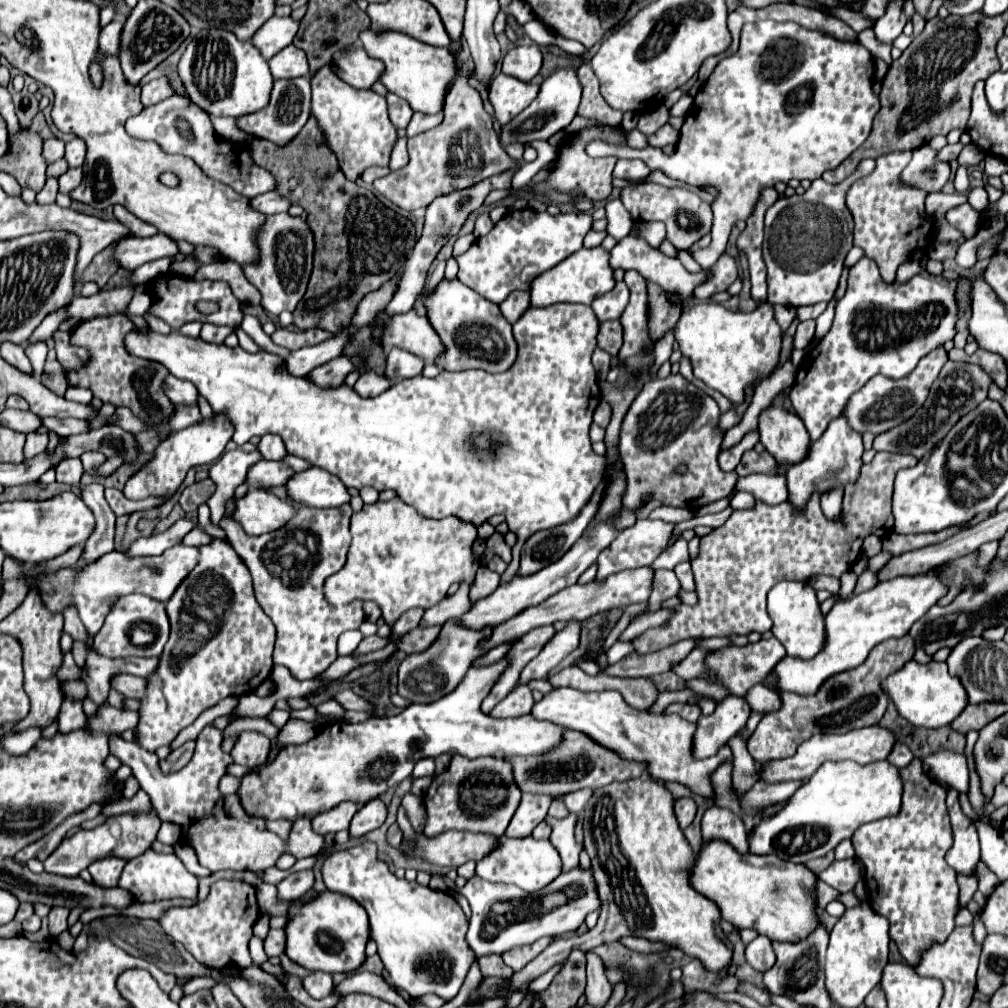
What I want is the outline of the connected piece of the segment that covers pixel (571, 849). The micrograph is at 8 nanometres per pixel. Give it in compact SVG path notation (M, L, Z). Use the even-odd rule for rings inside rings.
M568 814L564 820L556 820L556 818L548 818L548 824L552 826L552 834L550 834L550 842L554 844L554 848L562 854L562 864L564 864L564 872L572 870L578 864L578 854L582 850L582 846L576 842L574 838L574 828L576 828L576 814Z

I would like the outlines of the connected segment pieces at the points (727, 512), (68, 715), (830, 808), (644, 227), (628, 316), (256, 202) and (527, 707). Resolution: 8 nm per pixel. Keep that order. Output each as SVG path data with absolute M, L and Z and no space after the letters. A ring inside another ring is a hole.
M728 506L721 512L707 514L704 516L694 516L692 519L676 524L676 534L682 534L684 530L694 529L696 526L709 526L716 529L724 524L732 514L732 508Z
M64 700L60 716L58 716L58 732L72 732L76 728L84 728L84 724L88 724L88 720L82 712L82 702Z
M888 760L864 766L856 762L822 764L780 812L764 818L754 828L750 834L750 852L778 854L784 860L806 864L808 860L834 850L842 840L848 840L858 826L886 816L896 816L900 812L900 794L900 770Z
M638 222L638 238L646 240L650 246L660 248L660 244L666 240L666 228L660 222Z
M628 270L624 276L626 286L630 288L630 302L620 316L620 324L624 328L624 346L618 354L618 358L636 356L644 350L644 344L648 344L648 292L646 292L646 280L634 272Z
M266 192L266 194L260 194L256 198L250 200L252 202L252 208L256 208L258 212L270 216L270 214L278 214L278 212L288 212L290 208L290 200L280 196L278 192Z
M518 686L490 712L490 716L496 716L496 718L524 716L524 714L530 714L532 704L534 704L534 698L532 698L530 688L528 686Z

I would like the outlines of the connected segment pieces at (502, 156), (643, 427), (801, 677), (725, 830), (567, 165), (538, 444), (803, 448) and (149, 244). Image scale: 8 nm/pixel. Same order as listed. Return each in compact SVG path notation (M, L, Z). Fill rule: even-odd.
M472 56L471 59L458 59L458 64L460 76L446 95L442 124L408 138L408 164L372 182L376 192L392 200L402 210L426 208L436 196L470 188L498 172L506 172L508 168L518 170L524 164L524 160L516 160L506 154L492 128L492 116L482 106L480 94L468 86L467 73L474 69Z
M670 374L664 380L660 378L648 380L648 384L644 384L640 394L632 402L622 422L622 430L620 430L620 456L626 468L626 476L628 476L628 488L624 490L624 506L638 508L640 498L644 494L652 494L652 498L658 498L664 504L696 510L704 504L710 504L714 500L728 496L738 476L736 472L730 472L730 474L722 472L716 462L718 452L720 452L720 442L722 442L722 434L716 432L718 418L720 418L718 404L708 394L698 390L694 384L684 380L680 374ZM680 464L688 466L686 474L674 472L676 466Z
M950 562L934 566L930 568L930 572L924 574L896 576L892 580L878 582L874 588L860 592L848 600L836 602L826 614L826 648L820 652L820 656L814 656L812 660L800 660L790 656L782 658L774 668L774 672L778 674L778 690L796 694L816 694L822 682L830 676L860 666L876 644L888 638L906 636L912 624L922 618L928 608L934 606L948 592L948 586L942 582L942 570L946 566L950 566Z
M716 804L706 808L702 816L702 838L706 842L720 838L730 842L740 854L748 852L748 834L744 830L742 820L736 814L732 814L728 808Z
M604 126L604 128L592 128L592 130L584 130L582 134L574 136L574 138L568 138L566 144L558 150L558 166L556 170L550 174L548 182L540 182L540 184L534 184L538 190L548 190L548 196L552 200L560 200L560 202L566 202L566 200L574 200L568 192L576 190L576 188L582 188L586 192L586 198L590 198L592 202L598 202L598 200L606 200L612 192L612 168L616 164L616 158L590 158L586 152L584 152L584 144L592 138L602 138L602 140L608 140L608 142L614 142L614 144L624 144L624 138L622 134L616 130L616 128L610 128L610 126Z
M552 304L552 306L544 306L544 308L528 308L528 312L514 324L514 338L518 344L518 358L512 364L512 368L508 368L506 372L500 374L488 374L484 370L468 370L468 372L450 372L443 370L436 378L424 378L424 376L414 376L414 378L406 378L400 382L394 382L386 392L382 392L380 396L374 398L362 398L358 396L350 386L342 384L338 388L316 388L308 378L296 378L292 374L288 374L282 368L282 360L276 354L270 352L256 352L250 354L246 350L242 350L240 346L236 348L228 348L226 344L210 344L204 342L200 338L188 338L182 336L180 332L170 332L170 334L158 334L152 332L150 328L138 328L134 332L130 332L124 338L124 346L130 354L144 358L144 360L152 360L158 364L164 364L168 368L170 374L174 374L176 378L188 380L192 382L198 392L210 402L214 412L226 412L226 416L232 420L234 424L234 442L238 446L246 444L252 436L264 436L264 434L278 434L282 436L282 440L286 442L286 448L290 450L292 456L298 458L306 458L310 460L314 466L338 476L348 488L364 488L364 486L372 486L376 490L394 490L406 504L414 506L420 514L424 514L426 518L446 518L446 516L456 516L464 522L476 524L476 528L480 524L484 524L490 516L494 514L504 514L506 522L510 522L510 530L516 534L516 543L512 547L512 561L508 565L506 571L502 574L502 582L510 582L519 568L520 555L524 540L544 528L552 528L552 526L560 526L566 520L572 520L580 508L584 508L588 504L588 494L594 492L594 488L600 484L602 480L602 472L604 472L604 464L606 458L598 456L592 446L590 446L590 438L588 438L588 428L592 424L592 406L596 406L596 398L591 390L600 388L596 374L594 374L594 366L590 362L594 346L596 346L596 332L598 332L598 320L592 312L590 306L584 304Z
M768 406L760 412L758 432L764 448L778 462L796 464L808 454L810 436L802 420L780 406Z
M162 232L152 238L138 238L138 236L122 238L114 248L116 264L128 272L136 270L146 262L158 260L164 256L176 256L176 254L178 254L176 242Z

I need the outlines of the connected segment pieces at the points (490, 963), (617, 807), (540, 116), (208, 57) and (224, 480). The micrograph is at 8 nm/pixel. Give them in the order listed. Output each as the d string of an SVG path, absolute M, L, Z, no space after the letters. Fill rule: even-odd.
M484 956L478 960L482 976L500 976L502 974L502 958L500 956Z
M648 776L626 782L612 782L596 788L582 812L584 850L592 860L592 872L598 882L602 910L596 928L572 938L556 938L536 960L514 974L514 984L536 980L554 964L564 962L572 950L592 950L600 944L616 942L622 936L640 936L654 942L666 942L684 954L698 958L706 970L722 970L732 948L718 940L718 906L694 892L688 884L688 870L694 852L684 838L674 816L674 798L664 784Z
M568 64L564 68L558 68L540 84L540 92L532 100L532 104L524 108L510 124L502 126L502 136L500 136L502 144L510 144L510 142L528 144L530 140L548 140L550 136L562 132L574 120L580 98L582 98L582 84L576 76L576 66Z
M200 30L188 38L188 46L178 62L178 74L190 100L214 116L244 116L262 110L272 90L272 74L260 50L250 42L240 42L234 32Z
M240 448L232 452L224 452L214 464L208 468L208 478L216 484L216 492L208 498L210 522L218 524L224 516L224 504L234 496L234 490L246 482L248 468L262 460L256 452L244 452Z

